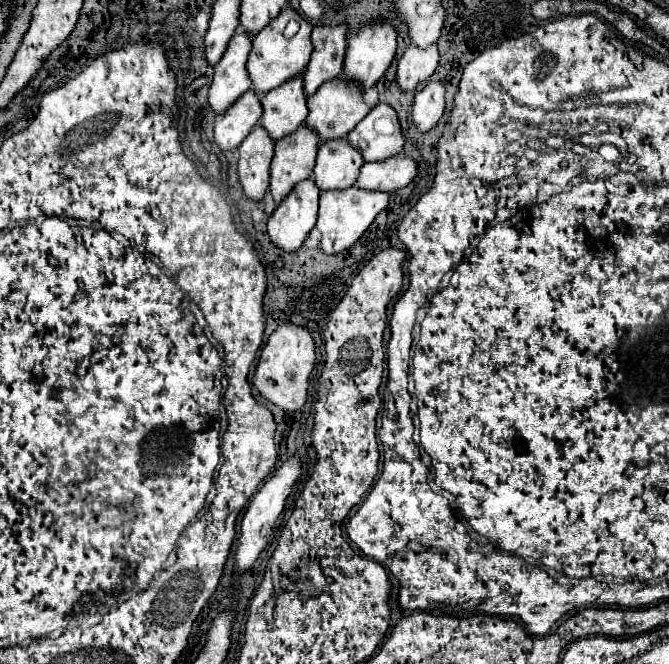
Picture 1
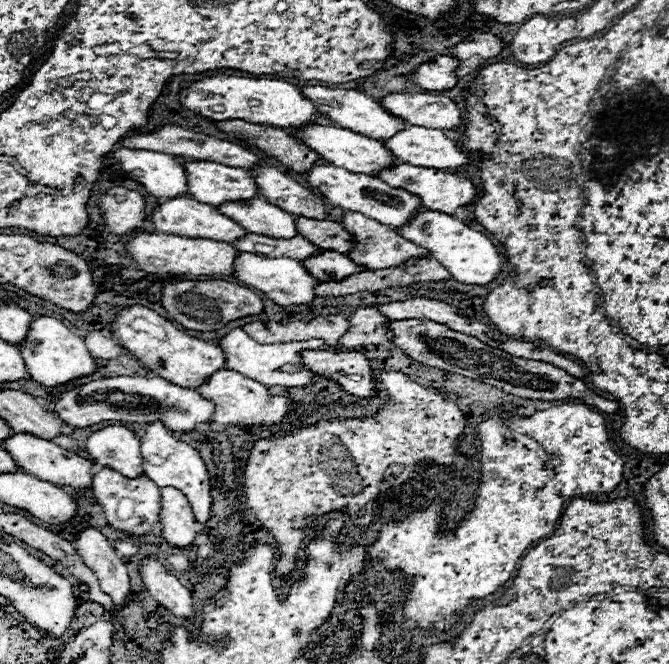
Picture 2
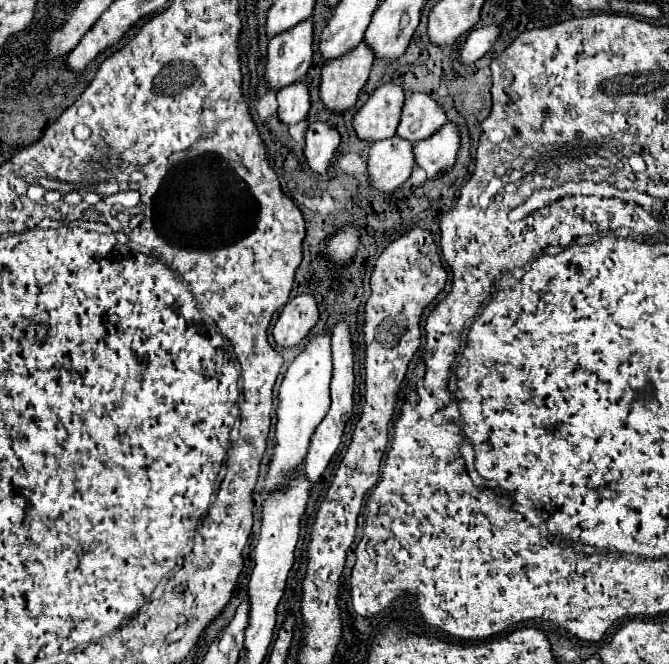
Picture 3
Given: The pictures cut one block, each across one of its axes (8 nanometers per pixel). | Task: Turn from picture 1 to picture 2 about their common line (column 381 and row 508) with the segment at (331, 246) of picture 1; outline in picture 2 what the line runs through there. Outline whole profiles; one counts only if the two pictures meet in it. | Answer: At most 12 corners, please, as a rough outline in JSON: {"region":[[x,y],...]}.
{"region":[[160,422],[140,440],[144,472],[188,498],[204,528],[210,476],[198,450]]}

